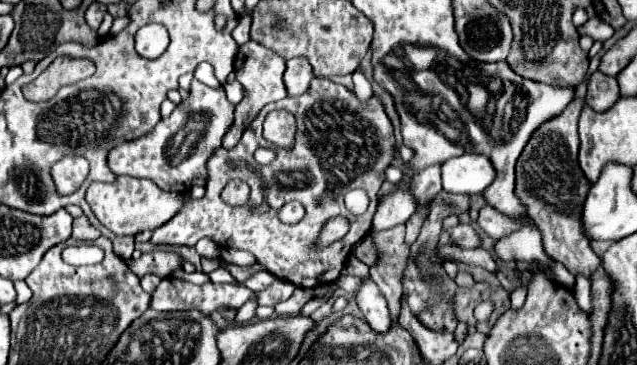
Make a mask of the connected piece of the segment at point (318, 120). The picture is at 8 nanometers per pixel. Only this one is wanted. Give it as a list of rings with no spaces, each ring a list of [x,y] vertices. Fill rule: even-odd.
[[[313,78],[305,94],[297,98],[283,98],[265,106],[245,128],[235,148],[227,150],[221,146],[213,152],[207,162],[209,178],[205,196],[199,200],[185,198],[181,210],[169,222],[153,230],[151,244],[191,247],[202,238],[209,238],[223,248],[251,252],[257,262],[267,266],[273,276],[293,282],[297,288],[317,288],[319,284],[331,284],[341,276],[341,270],[345,266],[345,260],[353,252],[353,246],[371,232],[371,220],[377,210],[377,190],[385,182],[385,168],[389,166],[393,152],[393,126],[377,98],[371,98],[367,104],[363,104],[345,86],[335,84],[329,78]],[[271,110],[291,112],[297,120],[297,132],[291,148],[277,148],[277,160],[269,166],[261,166],[255,162],[253,152],[259,146],[269,146],[269,142],[263,138],[263,120]],[[239,158],[247,160],[245,168],[231,168],[227,164],[227,160]],[[253,170],[259,170],[261,180],[267,188],[259,188],[257,174]],[[233,178],[249,184],[251,194],[247,204],[231,206],[221,200],[225,184]],[[353,188],[363,188],[371,200],[369,210],[361,216],[351,214],[343,204],[345,192]],[[263,200],[271,204],[271,210],[261,216],[253,214],[249,208],[261,204]],[[291,200],[299,200],[305,208],[305,216],[297,224],[285,224],[277,218],[279,208]],[[333,216],[345,216],[351,222],[351,230],[347,232],[349,238],[333,242],[323,250],[311,250],[311,244],[317,240],[323,222]]]

